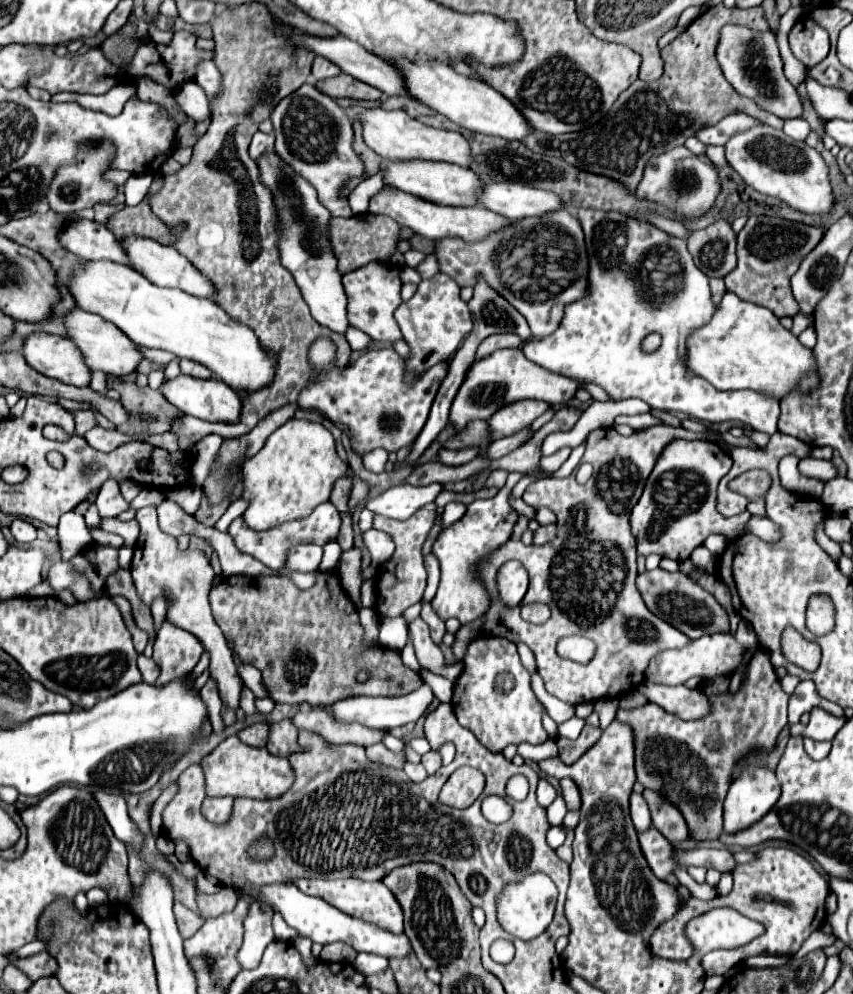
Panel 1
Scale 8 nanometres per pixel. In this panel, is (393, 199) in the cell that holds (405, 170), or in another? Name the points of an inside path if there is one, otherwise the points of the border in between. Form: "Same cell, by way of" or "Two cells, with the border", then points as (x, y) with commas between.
Two cells, with the border (386, 187), (399, 189), (404, 193), (410, 193), (410, 195), (421, 197), (438, 205), (458, 208), (473, 207), (477, 204)

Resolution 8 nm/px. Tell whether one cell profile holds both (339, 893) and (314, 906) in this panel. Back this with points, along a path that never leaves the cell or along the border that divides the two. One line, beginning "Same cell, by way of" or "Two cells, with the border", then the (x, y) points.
Two cells, with the border (292, 883), (300, 891), (306, 893), (306, 895), (321, 897), (330, 905), (341, 909), (344, 913), (367, 922)

